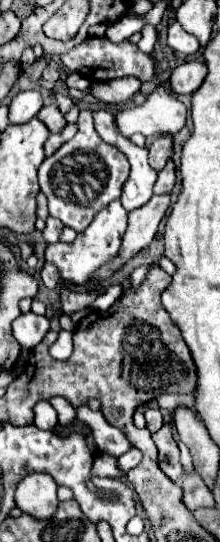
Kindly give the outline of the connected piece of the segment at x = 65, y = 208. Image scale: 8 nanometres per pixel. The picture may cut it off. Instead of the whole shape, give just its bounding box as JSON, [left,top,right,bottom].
[39,110,129,232]

